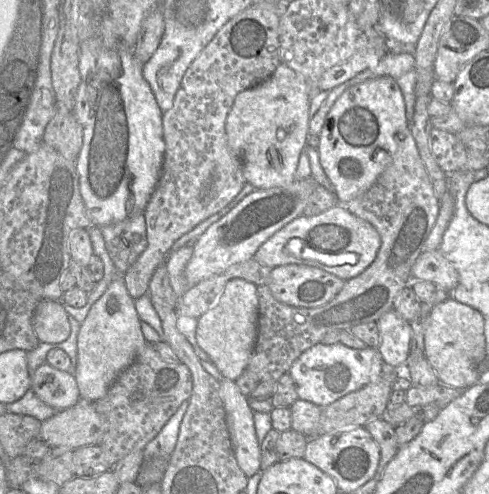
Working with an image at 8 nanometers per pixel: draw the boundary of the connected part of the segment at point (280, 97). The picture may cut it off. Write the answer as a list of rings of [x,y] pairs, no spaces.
[[[279,64],[267,79],[241,91],[235,97],[225,123],[227,143],[242,164],[243,176],[256,189],[283,187],[295,181],[301,152],[306,151],[309,136],[309,90],[304,79],[293,69]]]

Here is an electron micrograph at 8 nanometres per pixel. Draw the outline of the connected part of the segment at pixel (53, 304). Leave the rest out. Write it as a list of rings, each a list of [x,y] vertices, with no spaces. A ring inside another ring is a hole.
[[[41,300],[35,308],[32,326],[41,343],[60,343],[71,332],[62,300]]]

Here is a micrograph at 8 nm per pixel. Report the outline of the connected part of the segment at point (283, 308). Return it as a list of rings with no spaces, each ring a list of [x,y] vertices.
[[[406,129],[399,133],[397,142],[398,149],[391,163],[380,174],[376,182],[365,193],[345,205],[350,213],[369,222],[381,237],[381,246],[372,264],[358,276],[346,280],[342,289],[332,300],[315,308],[287,305],[278,301],[267,285],[257,286],[258,330],[247,369],[254,372],[261,380],[260,382],[267,381],[276,384],[280,377],[289,371],[293,362],[305,350],[320,343],[327,333],[334,330],[349,330],[361,323],[377,321],[385,312],[393,309],[396,296],[404,287],[411,284],[411,268],[423,252],[426,240],[437,220],[440,200],[434,192],[411,130]]]

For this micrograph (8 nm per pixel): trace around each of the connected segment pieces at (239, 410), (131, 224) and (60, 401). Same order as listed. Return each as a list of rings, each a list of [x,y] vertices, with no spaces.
[[[228,378],[220,381],[219,393],[238,466],[250,478],[260,471],[261,453],[249,397],[240,391],[235,381]]]
[[[144,212],[100,227],[108,254],[119,273],[125,274],[148,245]]]
[[[47,362],[30,375],[30,388],[36,396],[57,411],[68,409],[80,400],[74,374],[54,368]]]

